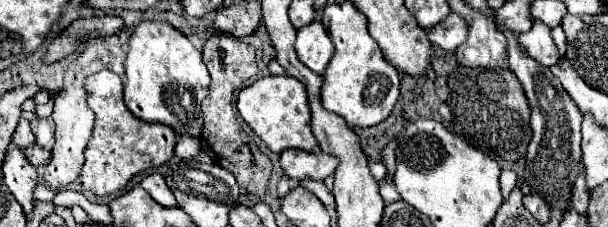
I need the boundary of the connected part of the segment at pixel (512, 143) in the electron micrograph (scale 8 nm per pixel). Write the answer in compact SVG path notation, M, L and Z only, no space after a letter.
M457 66L449 76L447 106L453 114L453 130L461 134L465 142L481 150L491 158L503 158L509 162L521 160L529 146L529 104L517 82L517 76L507 68L465 68Z

